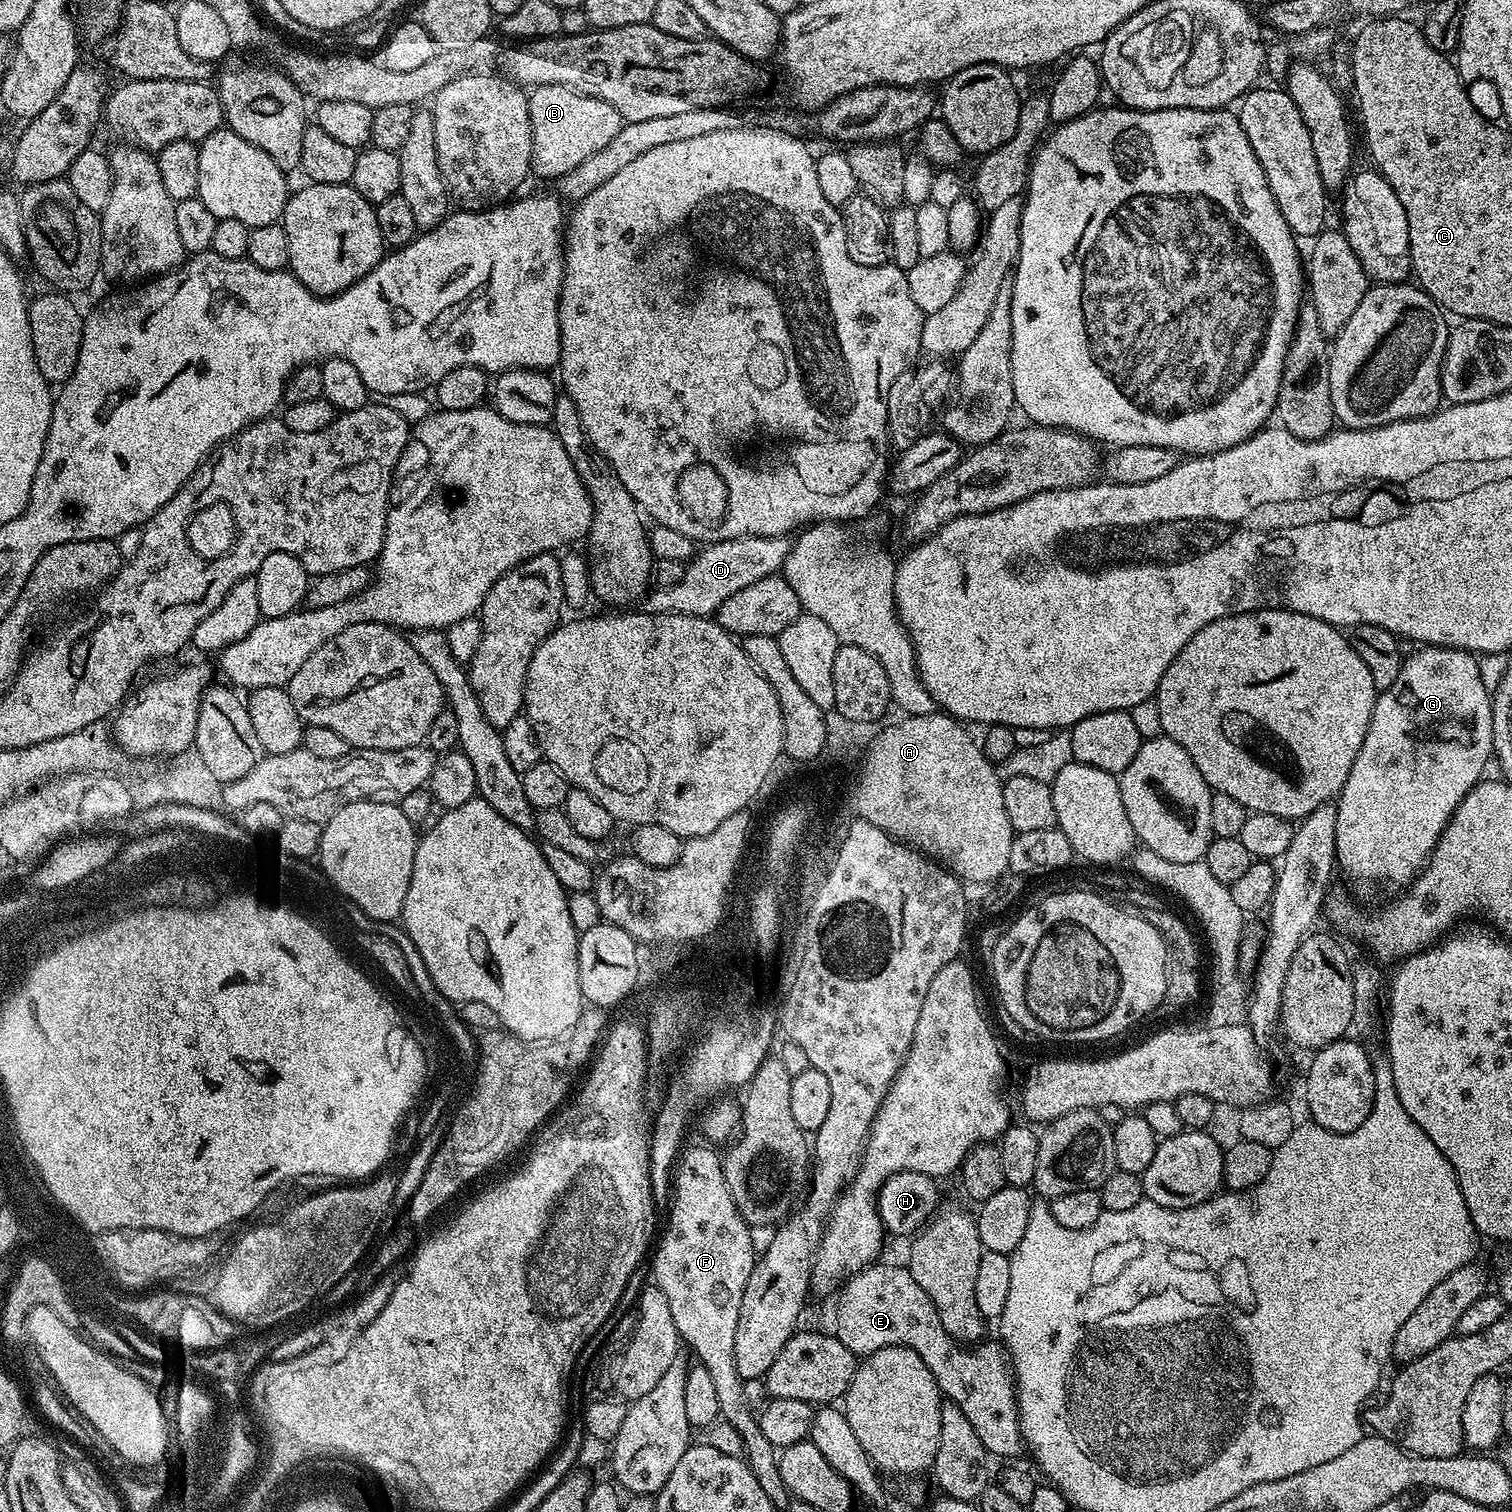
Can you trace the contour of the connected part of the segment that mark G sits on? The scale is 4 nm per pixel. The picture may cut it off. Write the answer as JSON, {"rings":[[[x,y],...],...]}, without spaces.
{"rings":[[[1421,647],[1411,657],[1405,659],[1400,668],[1398,679],[1376,697],[1374,714],[1370,718],[1370,726],[1366,730],[1366,738],[1362,741],[1362,750],[1358,750],[1358,758],[1354,758],[1354,766],[1350,766],[1350,774],[1342,786],[1336,805],[1336,868],[1348,880],[1361,884],[1364,888],[1400,888],[1411,885],[1420,875],[1428,858],[1436,849],[1440,835],[1446,830],[1450,818],[1456,813],[1456,807],[1466,798],[1466,794],[1475,784],[1479,784],[1485,775],[1484,767],[1493,759],[1492,750],[1492,698],[1493,693],[1482,684],[1479,674],[1479,659],[1471,652],[1460,648]]]}

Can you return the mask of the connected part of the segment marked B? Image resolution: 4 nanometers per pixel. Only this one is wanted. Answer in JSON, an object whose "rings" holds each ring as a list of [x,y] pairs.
{"rings":[[[561,84],[531,89],[528,109],[532,131],[532,172],[549,178],[566,174],[573,166],[578,166],[578,162],[602,150],[602,146],[607,146],[614,134],[618,134],[622,123],[618,110],[614,110],[610,102],[583,96]]]}

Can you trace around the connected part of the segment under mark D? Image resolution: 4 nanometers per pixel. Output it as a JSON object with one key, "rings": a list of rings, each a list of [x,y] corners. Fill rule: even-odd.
{"rings":[[[744,536],[741,539],[728,539],[713,541],[701,553],[695,553],[692,559],[685,565],[683,576],[675,586],[666,588],[656,588],[649,591],[640,602],[641,611],[646,613],[686,613],[687,616],[707,616],[713,615],[718,606],[730,598],[731,594],[736,594],[745,586],[750,586],[753,582],[758,582],[764,577],[779,573],[784,566],[785,559],[789,553],[791,541],[782,536]]]}

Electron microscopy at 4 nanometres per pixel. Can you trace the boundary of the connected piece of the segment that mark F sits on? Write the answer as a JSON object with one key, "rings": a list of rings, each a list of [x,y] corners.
{"rings":[[[696,1144],[688,1152],[688,1160],[677,1159],[676,1177],[672,1180],[672,1209],[668,1212],[668,1225],[664,1228],[664,1237],[655,1245],[656,1257],[652,1260],[651,1279],[660,1287],[662,1294],[670,1301],[670,1314],[674,1318],[674,1326],[678,1326],[678,1334],[685,1345],[696,1351],[699,1363],[710,1370],[710,1378],[714,1381],[714,1390],[718,1393],[718,1406],[723,1423],[738,1430],[742,1445],[743,1459],[748,1461],[754,1478],[766,1490],[766,1496],[778,1510],[788,1507],[788,1488],[780,1477],[780,1461],[778,1450],[762,1434],[762,1426],[757,1413],[748,1405],[748,1396],[744,1393],[745,1381],[738,1374],[738,1366],[734,1358],[734,1334],[738,1330],[738,1310],[742,1306],[742,1294],[746,1291],[746,1281],[750,1279],[750,1270],[754,1270],[758,1259],[758,1248],[752,1245],[753,1229],[742,1218],[734,1198],[730,1194],[730,1186],[724,1177],[724,1161],[715,1147]]]}

